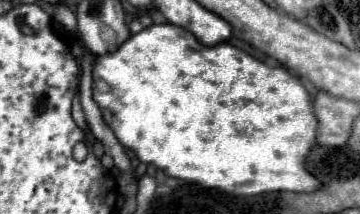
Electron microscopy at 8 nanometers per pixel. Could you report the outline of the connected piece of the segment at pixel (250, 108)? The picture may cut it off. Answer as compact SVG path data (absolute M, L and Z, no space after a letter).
M154 24L150 28L144 28L138 34L132 34L116 52L98 56L98 60L94 64L92 92L94 92L96 104L102 110L104 122L114 130L120 144L124 148L136 152L140 162L154 164L156 168L164 170L168 176L174 176L174 178L180 178L186 182L194 182L202 188L216 188L216 190L222 190L232 196L256 196L256 194L264 194L264 192L282 192L282 190L286 190L286 192L314 192L322 186L322 182L306 170L306 156L316 146L316 116L312 114L312 98L310 98L308 90L286 68L282 68L282 66L270 68L268 64L252 58L250 54L246 54L244 50L240 50L228 42L204 46L196 40L196 36L192 32L188 32L180 26Z

